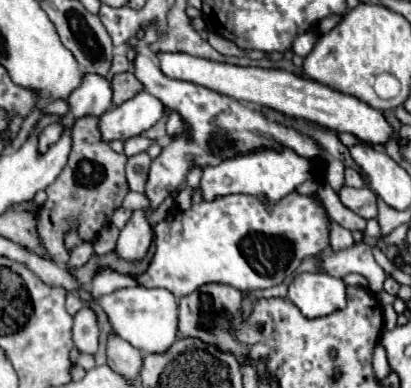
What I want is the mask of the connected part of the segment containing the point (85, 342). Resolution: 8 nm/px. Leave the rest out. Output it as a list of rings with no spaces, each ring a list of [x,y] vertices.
[[[82,307],[74,315],[74,327],[72,327],[74,345],[78,347],[78,351],[94,355],[98,351],[98,337],[100,337],[100,327],[96,311],[92,307]]]

